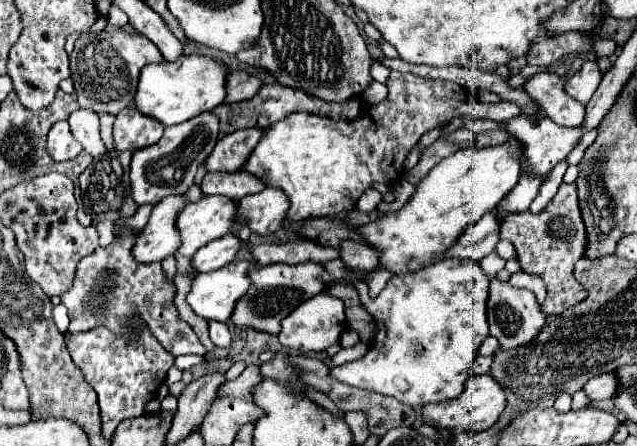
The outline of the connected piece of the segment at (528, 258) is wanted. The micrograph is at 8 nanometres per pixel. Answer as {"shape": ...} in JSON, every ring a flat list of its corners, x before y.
{"shape":[[562,183,550,205,540,211,538,215,532,213,512,213,502,221,500,237,508,239,516,247,516,255,520,267,526,273,534,273,542,277,548,289,548,297,542,303,544,313,548,315,562,315,566,309,578,305,586,299,586,289,574,279,574,265,588,247,588,235,582,221,576,185]]}

